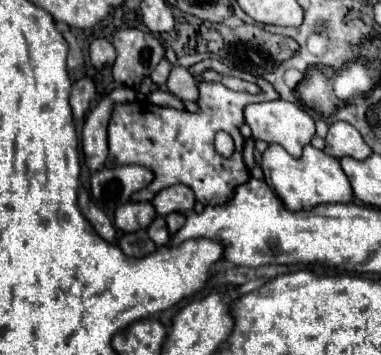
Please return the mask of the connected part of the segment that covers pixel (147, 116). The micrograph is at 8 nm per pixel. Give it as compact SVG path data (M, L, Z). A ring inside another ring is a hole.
M202 60L188 70L192 72L194 78L202 74L204 68L212 68L220 72L222 76L236 76L240 80L256 82L264 92L258 96L252 96L248 92L234 92L226 88L220 82L208 84L208 82L198 82L198 112L186 112L186 110L174 110L174 108L164 108L150 104L146 100L138 100L132 104L118 104L112 112L110 126L108 126L108 160L106 166L122 166L122 164L142 164L150 168L156 174L156 180L146 188L152 190L152 194L142 194L136 192L132 196L134 202L142 200L152 200L156 192L162 188L174 186L174 184L184 184L192 188L196 200L202 206L208 204L224 204L224 200L232 200L232 188L236 184L244 184L248 180L250 172L242 160L242 146L244 138L240 134L240 126L244 124L244 108L254 102L264 102L264 100L280 100L280 94L276 88L260 78L252 76L248 72L240 72L236 68L228 68L220 60ZM218 130L226 130L236 144L236 152L232 158L222 158L214 150L214 134Z

